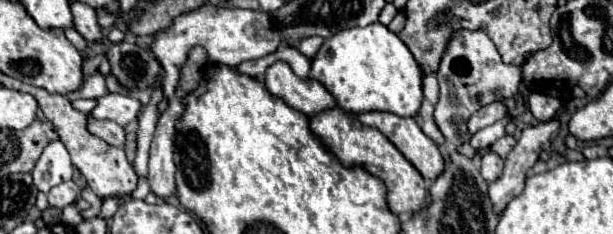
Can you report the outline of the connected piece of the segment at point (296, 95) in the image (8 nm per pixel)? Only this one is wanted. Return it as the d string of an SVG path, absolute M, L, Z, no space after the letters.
M276 61L266 69L264 85L272 95L284 99L290 107L308 117L336 105L334 97L318 81L300 79L286 61Z

